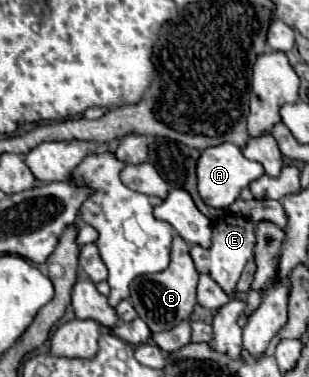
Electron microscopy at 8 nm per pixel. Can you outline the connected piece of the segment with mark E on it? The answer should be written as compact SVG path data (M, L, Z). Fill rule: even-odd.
M227 216L225 220L217 222L213 226L213 246L203 250L201 246L191 246L191 258L195 262L195 268L199 274L209 274L225 294L233 292L237 286L237 280L245 268L245 264L255 254L255 222L243 218L243 216Z

